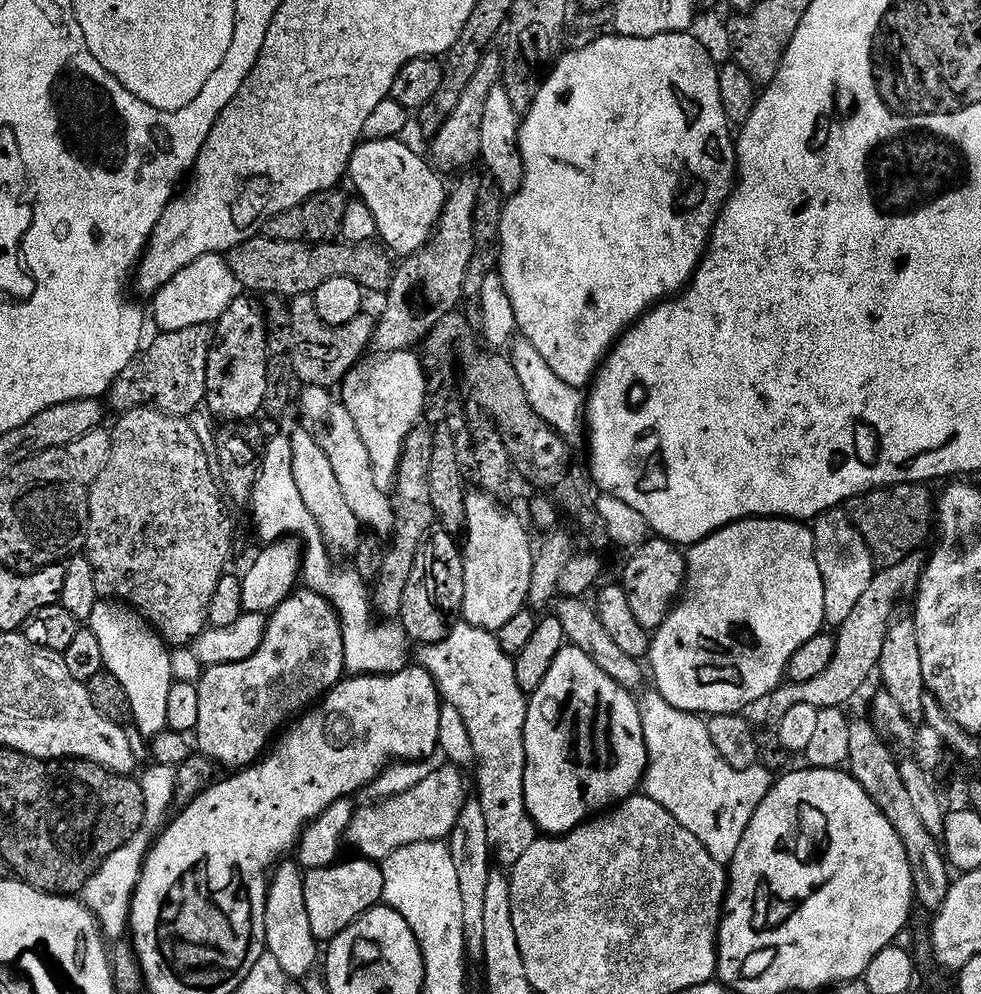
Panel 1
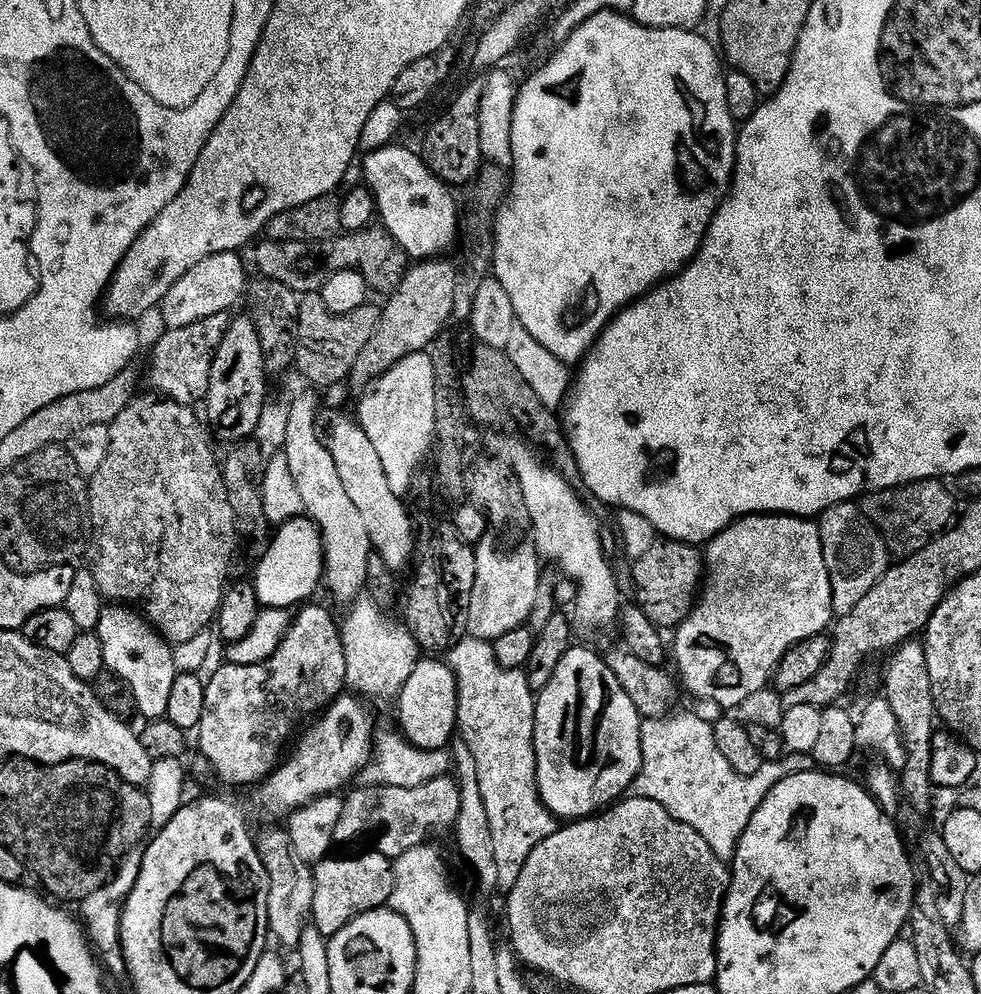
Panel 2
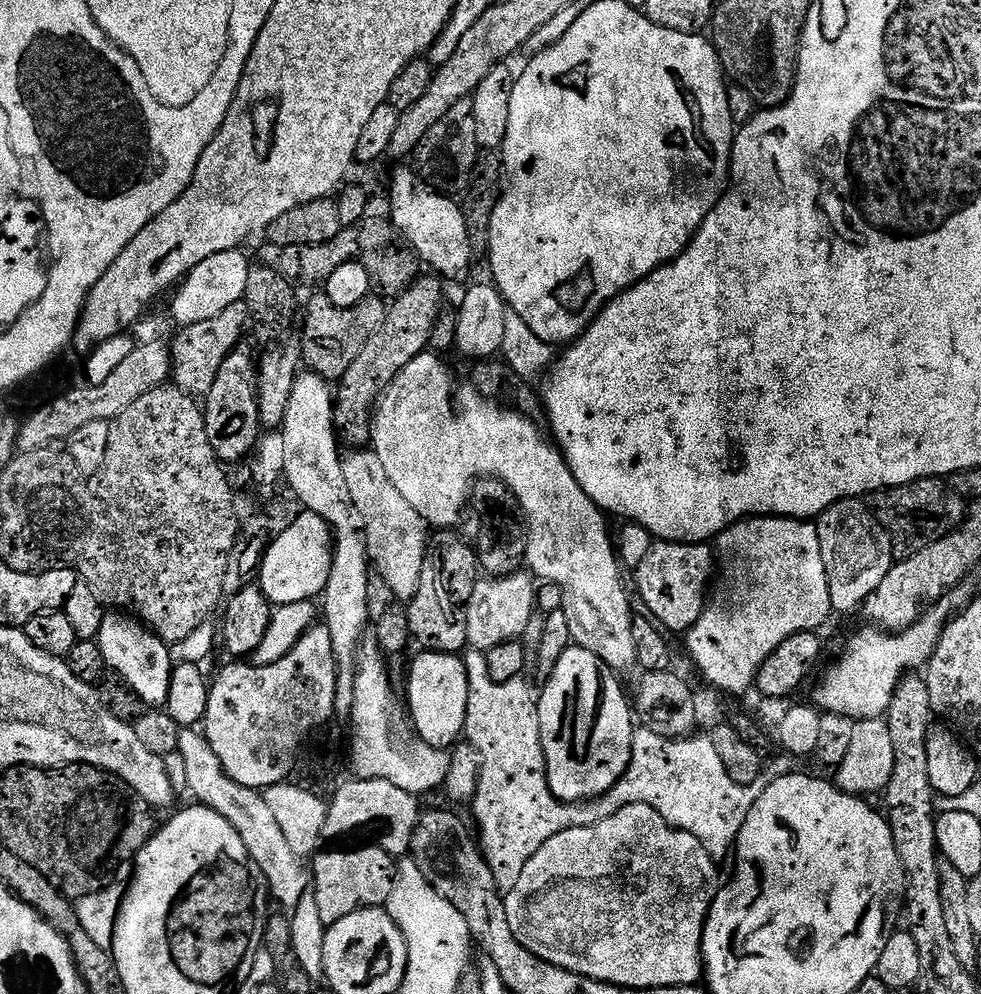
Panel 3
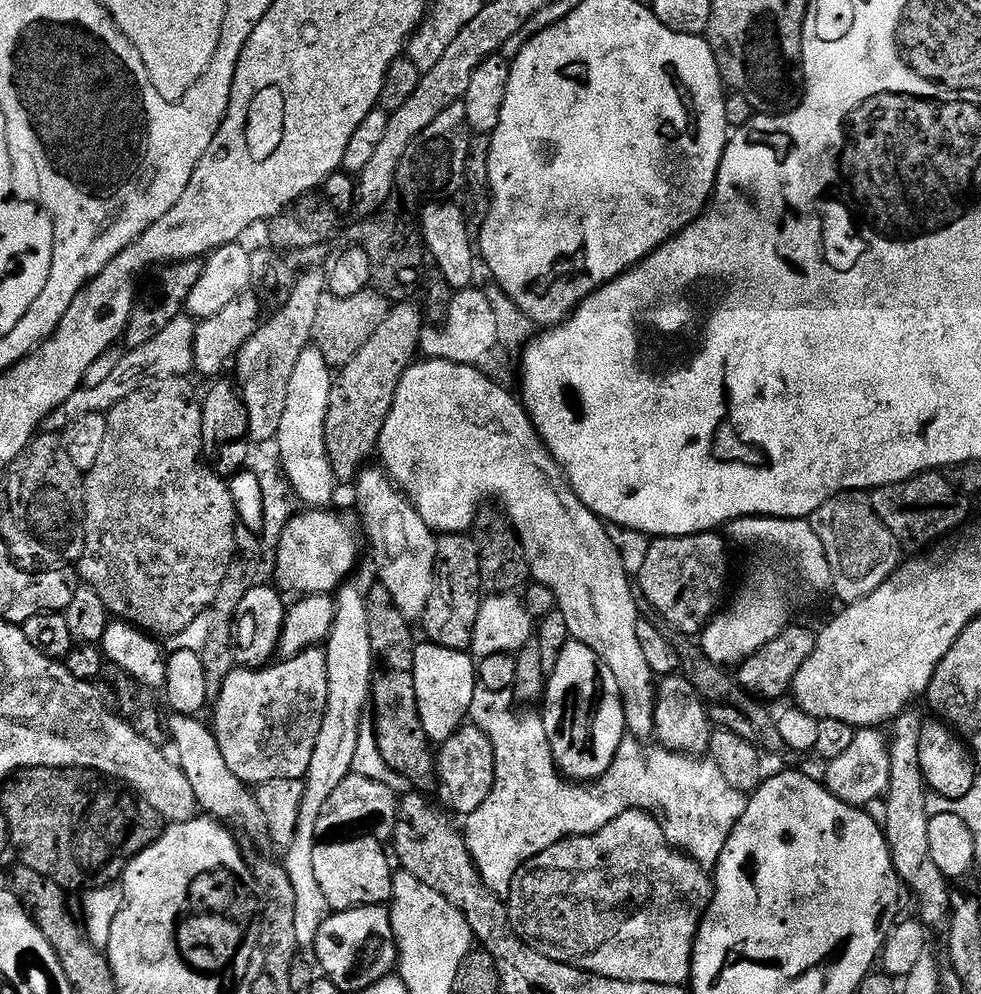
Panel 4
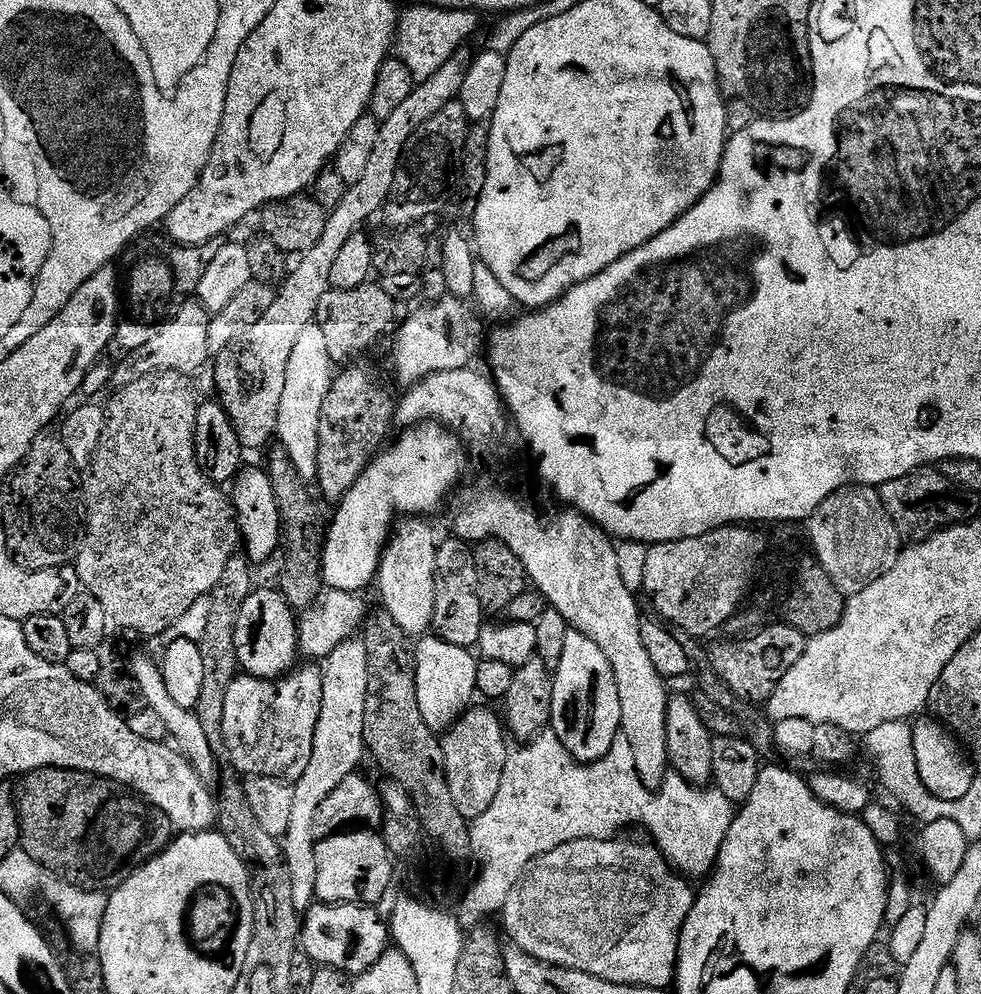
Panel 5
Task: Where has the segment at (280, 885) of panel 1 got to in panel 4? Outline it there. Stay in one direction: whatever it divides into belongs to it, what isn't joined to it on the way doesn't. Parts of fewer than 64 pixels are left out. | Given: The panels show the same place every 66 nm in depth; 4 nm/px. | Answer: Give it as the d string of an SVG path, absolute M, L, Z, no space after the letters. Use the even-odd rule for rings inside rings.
M195 716L167 717L168 735L180 749L180 769L186 774L186 782L190 782L190 790L194 790L199 811L221 822L233 820L240 828L249 832L249 837L263 837L268 831L266 818L262 808L258 806L255 791L244 784L226 766L226 758L222 758L222 750L218 750L216 737L212 735L211 727L203 724L203 719Z

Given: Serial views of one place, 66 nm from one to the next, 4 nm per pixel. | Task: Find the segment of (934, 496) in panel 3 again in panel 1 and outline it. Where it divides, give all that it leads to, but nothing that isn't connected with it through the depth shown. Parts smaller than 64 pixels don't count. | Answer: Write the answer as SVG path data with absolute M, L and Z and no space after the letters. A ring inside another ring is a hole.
M892 484L889 488L876 488L872 492L866 492L862 496L856 496L853 500L848 501L846 505L846 511L849 516L852 517L852 521L854 522L854 526L858 531L860 531L866 543L872 547L872 555L875 557L877 561L881 565L887 566L890 564L896 564L905 554L915 553L917 550L920 550L920 547L924 544L924 539L927 538L928 535L933 535L934 532L934 496L931 496L930 493L927 492L927 487L924 484Z

